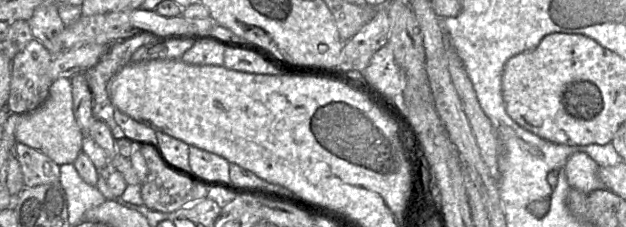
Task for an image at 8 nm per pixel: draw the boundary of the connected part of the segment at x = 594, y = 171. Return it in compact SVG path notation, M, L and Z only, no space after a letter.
M587 153L572 154L565 165L567 180L571 188L589 194L592 191L606 189L599 178L600 166Z

